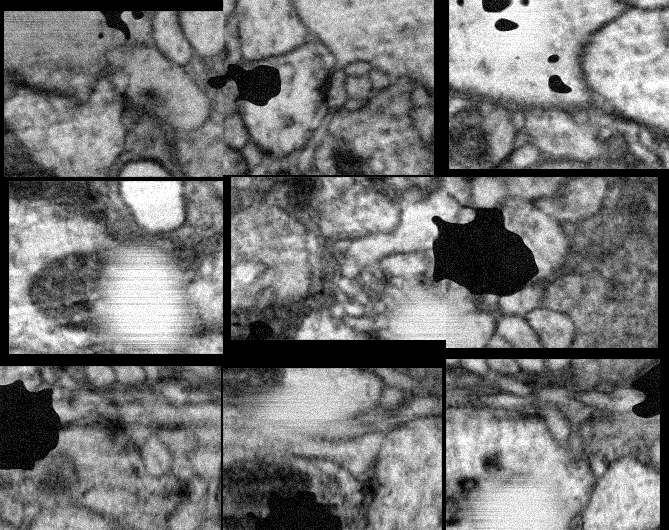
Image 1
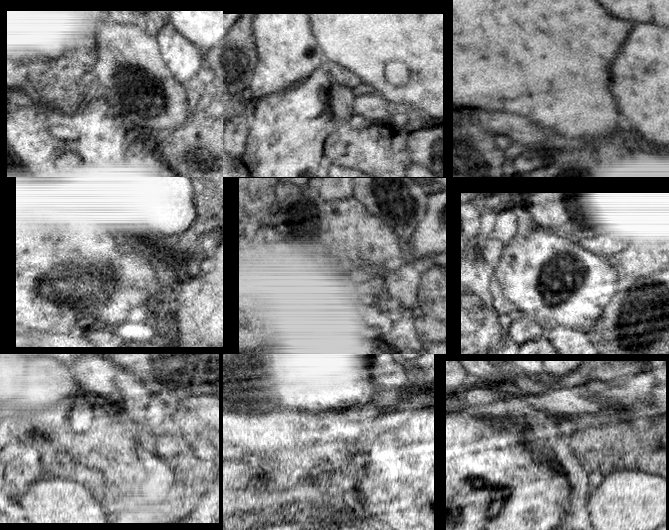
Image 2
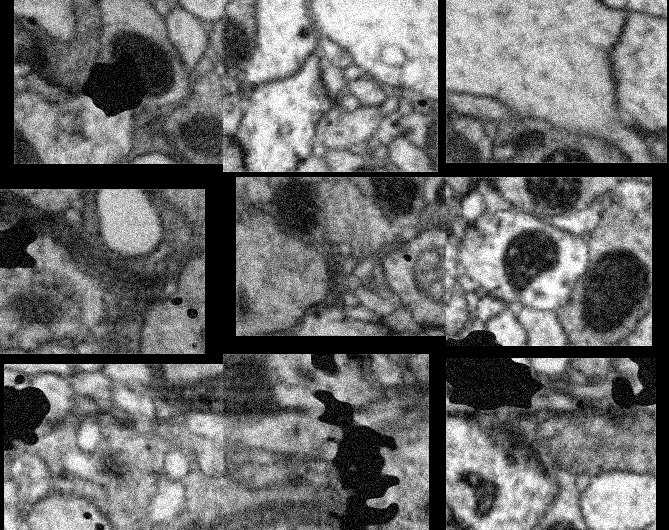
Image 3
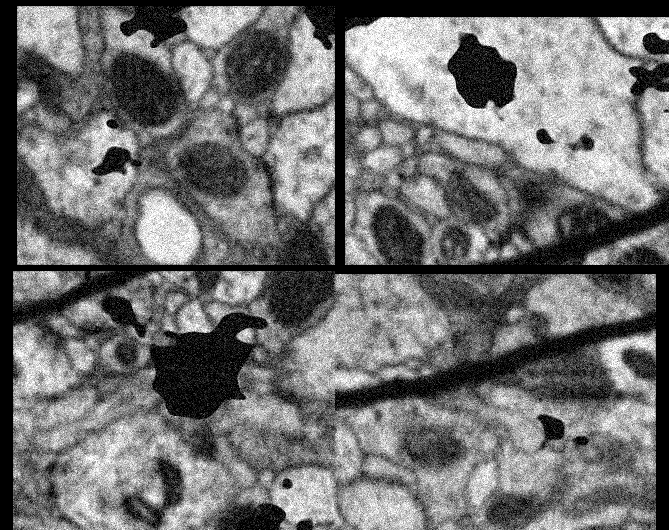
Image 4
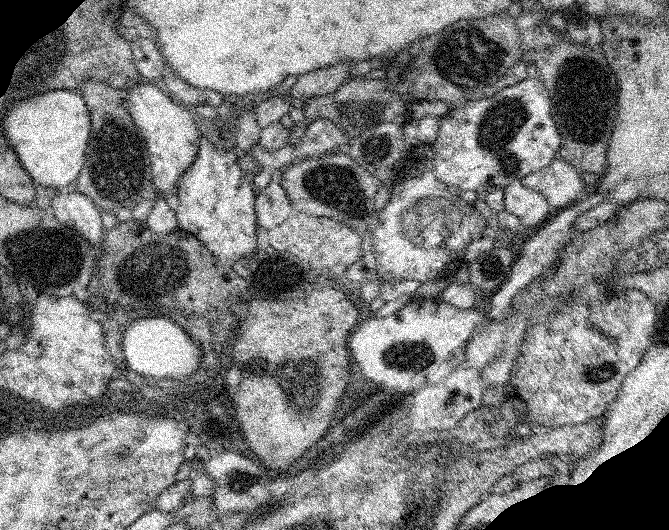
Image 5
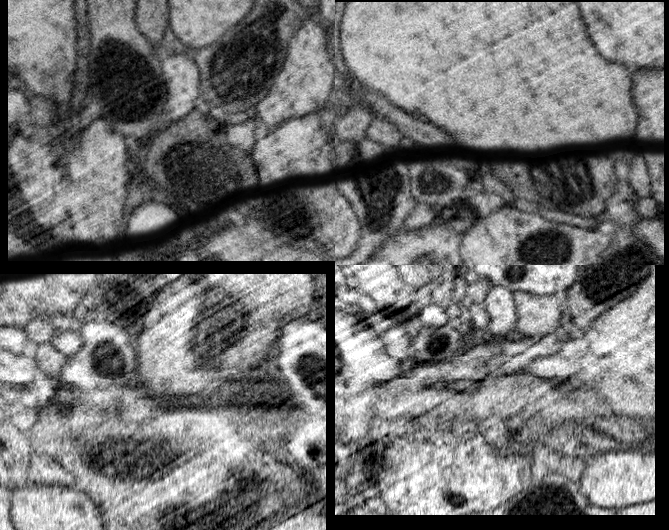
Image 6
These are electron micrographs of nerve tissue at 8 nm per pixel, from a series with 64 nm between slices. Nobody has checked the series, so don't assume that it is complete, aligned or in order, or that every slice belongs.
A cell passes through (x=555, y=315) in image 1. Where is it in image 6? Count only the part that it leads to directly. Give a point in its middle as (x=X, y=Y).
(x=535, y=314)

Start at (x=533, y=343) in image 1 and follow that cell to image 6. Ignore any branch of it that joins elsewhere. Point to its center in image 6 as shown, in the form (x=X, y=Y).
(x=501, y=303)

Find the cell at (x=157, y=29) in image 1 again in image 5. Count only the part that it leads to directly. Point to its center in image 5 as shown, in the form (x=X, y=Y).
(x=76, y=210)

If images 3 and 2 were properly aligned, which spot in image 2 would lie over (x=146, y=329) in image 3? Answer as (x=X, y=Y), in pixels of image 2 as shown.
(x=181, y=310)

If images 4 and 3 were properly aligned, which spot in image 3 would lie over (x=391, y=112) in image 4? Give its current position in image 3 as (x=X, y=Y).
(x=368, y=76)

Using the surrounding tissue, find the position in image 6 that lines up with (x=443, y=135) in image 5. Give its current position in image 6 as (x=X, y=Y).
(x=492, y=217)

